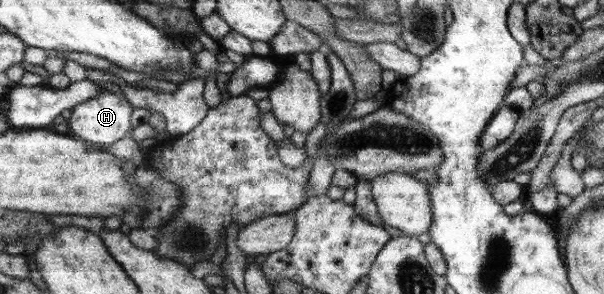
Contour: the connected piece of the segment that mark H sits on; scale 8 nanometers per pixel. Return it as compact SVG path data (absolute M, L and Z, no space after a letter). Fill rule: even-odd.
M106 89L71 109L72 115L66 119L68 133L101 145L110 145L126 136L134 110L126 97Z

